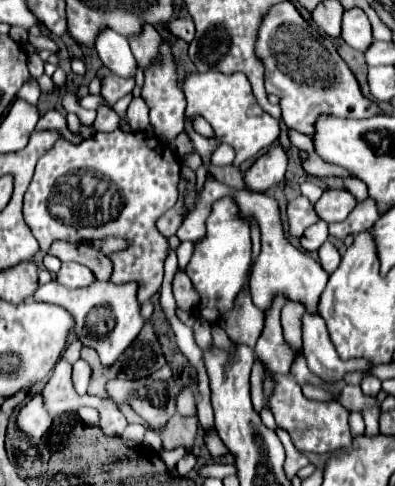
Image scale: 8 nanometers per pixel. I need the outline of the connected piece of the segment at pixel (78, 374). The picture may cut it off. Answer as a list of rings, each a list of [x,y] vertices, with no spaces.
[[[79,359],[73,363],[73,387],[79,395],[85,395],[87,393],[87,383],[89,383],[89,375],[91,375],[91,369],[89,365]]]

